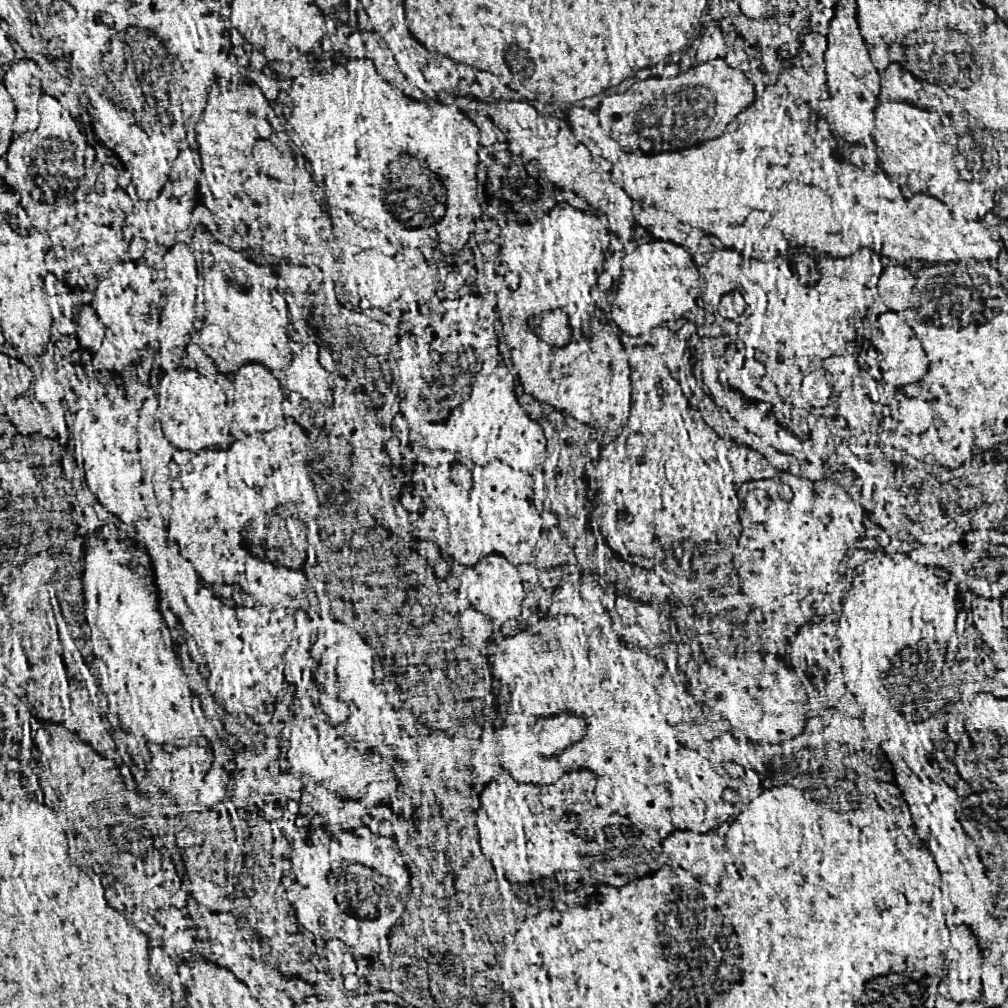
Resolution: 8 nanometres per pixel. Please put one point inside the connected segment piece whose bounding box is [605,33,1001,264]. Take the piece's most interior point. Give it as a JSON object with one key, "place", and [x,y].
{"place":[777,176]}

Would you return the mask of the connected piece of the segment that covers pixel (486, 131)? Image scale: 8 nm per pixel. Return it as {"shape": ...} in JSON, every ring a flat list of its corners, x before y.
{"shape":[[471,113,469,115,475,123,477,123,477,127,481,129,481,145,483,147,491,147,491,145,495,145,495,131,497,131,497,127,493,125,493,121,489,119,489,117,485,117,485,115,479,115,479,113]]}

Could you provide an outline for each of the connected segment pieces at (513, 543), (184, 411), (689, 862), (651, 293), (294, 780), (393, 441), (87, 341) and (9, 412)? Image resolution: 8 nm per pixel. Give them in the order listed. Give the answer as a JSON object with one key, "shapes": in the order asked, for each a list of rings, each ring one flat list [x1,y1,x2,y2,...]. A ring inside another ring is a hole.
{"shapes":[[[407,451,405,459,411,459,413,463,411,475,415,477,411,477,411,485,415,485,415,489,411,493,415,497,417,513,433,531,437,547,449,561,471,567,489,553,501,553,513,565,529,561,541,531,541,515,533,505,533,481,527,473,513,471,501,463,477,467,449,451],[451,463,461,463,471,471,475,485,469,495,457,491,443,477,441,465]],[[177,367,161,377,157,389,157,417,161,421,163,439,179,451,203,453,209,449,221,449,229,443,229,429,223,415,223,397,219,395,215,381,195,373,187,367]],[[673,831,661,845,671,859,671,867,691,873,705,885,715,885,725,869,723,837,715,831]],[[651,239,621,259,621,285,611,303,611,317,627,335,641,335,657,323,671,323,695,307,701,271,687,251,669,241]],[[279,771,279,775,275,777,275,787,277,787,281,797,297,801,303,785,301,785,297,773,283,773,283,771]],[[389,437,389,439,385,441,384,449,387,453,389,453,389,457,391,457,394,464,401,463,402,451,400,442,397,441,397,437]],[[83,305,79,319,77,319,77,327,75,327,75,335,79,345,85,351,99,351,101,343,105,339,105,327,101,327,101,321,97,319,95,311,89,305]],[[17,397,17,399,9,401,3,407,3,411,9,417,9,421,13,423,17,435,29,437,29,435,37,433,37,415,35,415,33,403,27,397]]]}

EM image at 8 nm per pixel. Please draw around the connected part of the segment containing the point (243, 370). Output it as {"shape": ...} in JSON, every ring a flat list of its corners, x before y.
{"shape":[[245,363,233,375,233,401,235,401,235,425,243,435,255,435,271,431,279,425,283,415,283,391,279,381,269,369,257,363]]}

